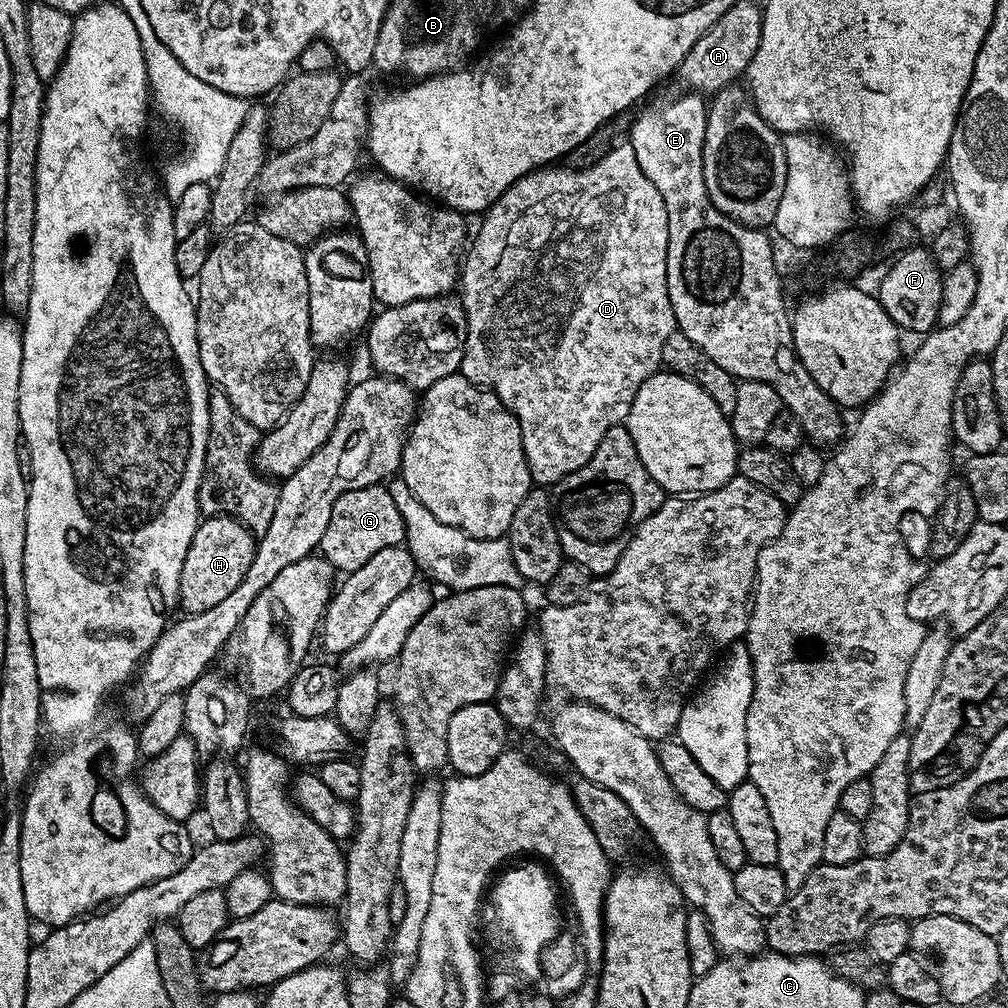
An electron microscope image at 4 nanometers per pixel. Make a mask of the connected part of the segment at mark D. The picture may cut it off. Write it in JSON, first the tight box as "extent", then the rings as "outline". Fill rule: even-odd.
{"extent":[458,142,677,486],"outline":[[[624,142],[615,148],[609,147],[603,155],[596,157],[591,162],[585,163],[585,168],[556,168],[560,166],[548,166],[543,170],[529,172],[527,176],[523,176],[518,181],[519,187],[528,188],[529,196],[525,198],[524,205],[520,208],[520,213],[515,216],[512,213],[512,195],[511,191],[503,192],[500,197],[492,203],[492,207],[483,213],[484,221],[480,224],[480,229],[476,232],[476,237],[471,237],[470,247],[467,249],[466,255],[462,260],[462,271],[458,276],[458,284],[464,293],[462,299],[464,309],[466,310],[466,322],[468,323],[468,334],[464,337],[464,357],[460,363],[459,375],[464,376],[472,384],[479,384],[482,388],[487,388],[495,396],[501,400],[508,409],[516,415],[516,421],[520,427],[522,434],[522,446],[526,454],[526,462],[528,469],[532,475],[533,481],[540,486],[551,486],[557,484],[563,476],[568,476],[574,470],[578,470],[582,466],[586,466],[586,462],[594,454],[594,450],[598,446],[598,442],[602,438],[602,434],[606,434],[606,430],[610,430],[616,424],[624,424],[628,418],[628,411],[634,402],[634,398],[638,394],[638,390],[642,386],[642,382],[646,382],[654,373],[661,371],[662,365],[662,345],[665,344],[666,338],[670,338],[670,334],[677,331],[676,319],[674,318],[674,306],[670,306],[670,294],[666,286],[666,254],[668,253],[668,219],[666,218],[666,206],[662,202],[662,194],[658,194],[658,189],[654,186],[654,182],[650,182],[650,178],[646,178],[646,174],[642,174],[642,166],[638,166],[638,158],[634,158],[634,150],[631,143]]]}

